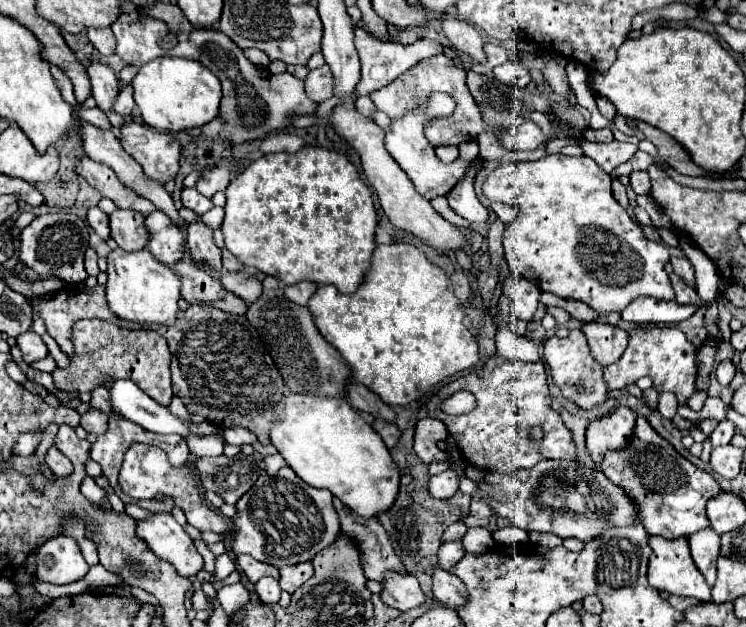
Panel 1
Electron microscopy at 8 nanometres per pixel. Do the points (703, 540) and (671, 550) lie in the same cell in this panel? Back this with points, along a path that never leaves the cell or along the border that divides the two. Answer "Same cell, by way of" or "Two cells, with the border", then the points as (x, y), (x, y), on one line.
Two cells, with the border (687, 538), (694, 563), (696, 564), (696, 567), (699, 569), (699, 572), (702, 573), (702, 575), (704, 576), (706, 583), (711, 588)

